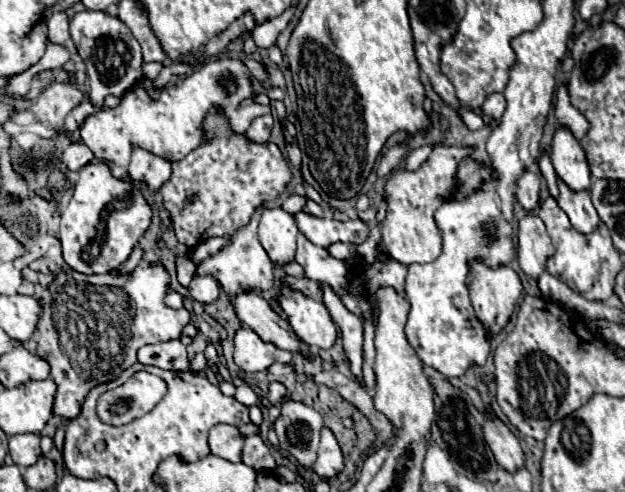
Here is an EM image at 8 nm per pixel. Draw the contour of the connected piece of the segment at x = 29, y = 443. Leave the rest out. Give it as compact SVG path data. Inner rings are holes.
M17 434L9 438L9 456L17 466L33 466L41 458L39 434Z

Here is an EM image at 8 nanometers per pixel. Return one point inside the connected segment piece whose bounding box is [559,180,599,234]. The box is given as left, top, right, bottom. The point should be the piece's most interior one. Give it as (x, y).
(577, 205)

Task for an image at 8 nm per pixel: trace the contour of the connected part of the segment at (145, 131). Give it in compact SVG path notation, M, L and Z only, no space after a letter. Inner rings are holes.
M225 58L225 60L209 60L201 64L197 70L193 70L193 74L185 76L179 84L165 86L157 100L153 100L145 88L135 86L129 92L125 92L117 108L101 110L85 118L81 126L83 144L87 144L97 158L109 160L119 166L129 164L135 146L145 148L153 152L155 156L161 156L169 162L175 162L175 160L185 158L193 148L201 146L203 142L201 122L213 108L219 108L219 112L225 116L229 130L233 134L243 134L249 128L251 120L271 112L271 108L261 106L261 104L241 106L241 100L251 96L247 74L249 70L245 68L241 60ZM223 78L233 80L235 84L233 92L229 92L229 88L223 86Z

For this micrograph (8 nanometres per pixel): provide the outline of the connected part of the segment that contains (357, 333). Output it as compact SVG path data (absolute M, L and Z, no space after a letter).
M319 284L321 296L323 296L323 304L327 306L331 318L335 320L335 324L339 326L341 334L343 334L343 346L345 346L345 354L351 362L351 372L355 376L355 380L359 384L363 384L363 324L361 318L355 316L353 312L349 312L343 302L339 300L339 296L333 292L333 288L329 284Z

